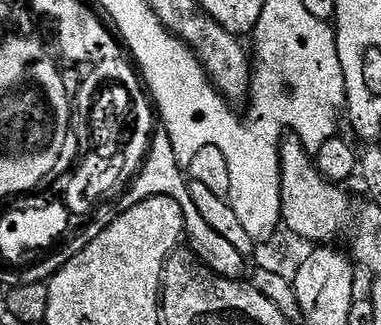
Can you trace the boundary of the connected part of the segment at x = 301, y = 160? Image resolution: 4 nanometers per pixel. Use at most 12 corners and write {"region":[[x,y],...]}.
{"region":[[304,142],[281,144],[281,215],[292,235],[329,244],[349,198]]}

